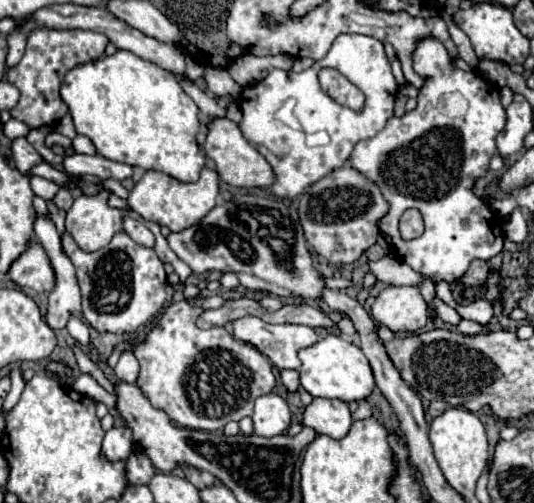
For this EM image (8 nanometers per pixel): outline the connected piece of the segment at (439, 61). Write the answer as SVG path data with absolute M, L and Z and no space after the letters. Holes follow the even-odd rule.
M424 37L416 45L412 61L414 71L426 77L426 85L422 87L422 105L404 117L390 119L376 137L360 141L352 153L352 167L370 177L388 199L390 211L380 221L380 231L392 237L392 245L398 257L406 261L414 271L430 277L434 283L454 283L462 277L462 273L466 273L472 259L492 259L504 249L502 225L492 221L492 209L472 193L474 181L486 173L490 159L496 153L494 139L504 129L504 107L500 103L498 87L484 81L478 73L454 69L448 59L448 51L438 39ZM410 207L416 207L422 213L426 231L418 239L404 241L398 233L398 219Z

